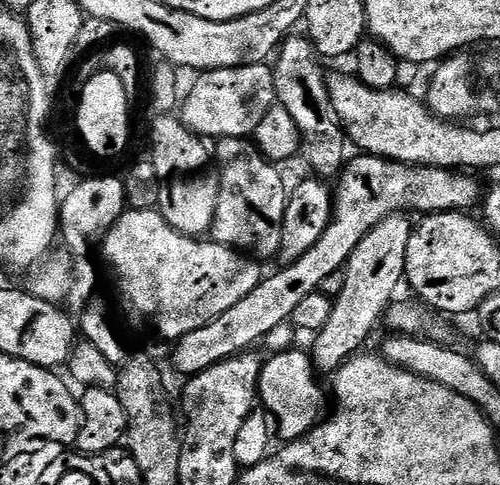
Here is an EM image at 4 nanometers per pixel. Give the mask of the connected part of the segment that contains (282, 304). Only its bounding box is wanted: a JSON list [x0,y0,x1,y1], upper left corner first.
[172,154,481,378]

